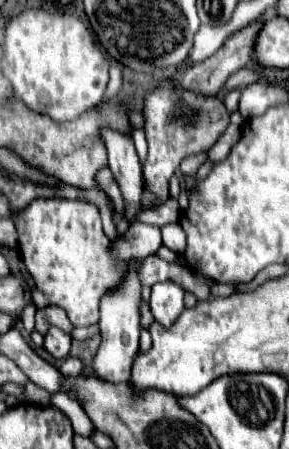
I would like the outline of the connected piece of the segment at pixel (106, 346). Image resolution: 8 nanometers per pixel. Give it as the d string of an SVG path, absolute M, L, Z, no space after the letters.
M129 264L129 272L123 280L123 286L119 290L105 294L105 298L101 300L101 320L99 320L101 346L91 362L91 370L97 378L105 382L119 384L131 380L131 366L139 352L139 324L137 324L139 302L141 302L141 282L133 266Z

